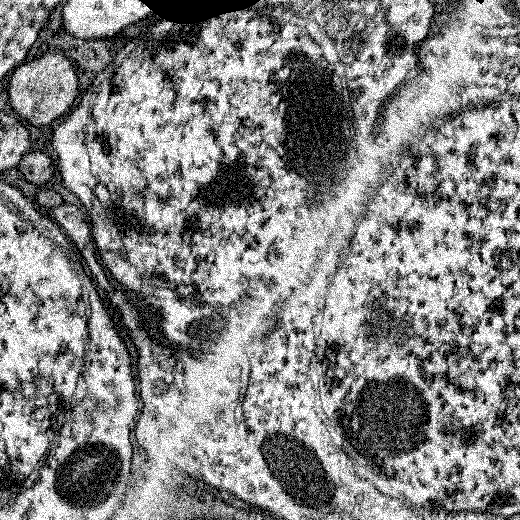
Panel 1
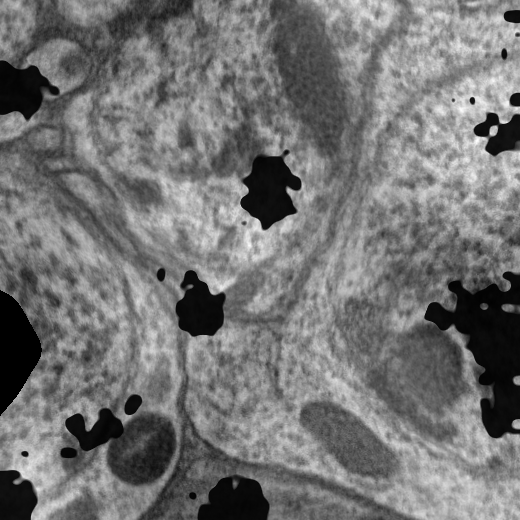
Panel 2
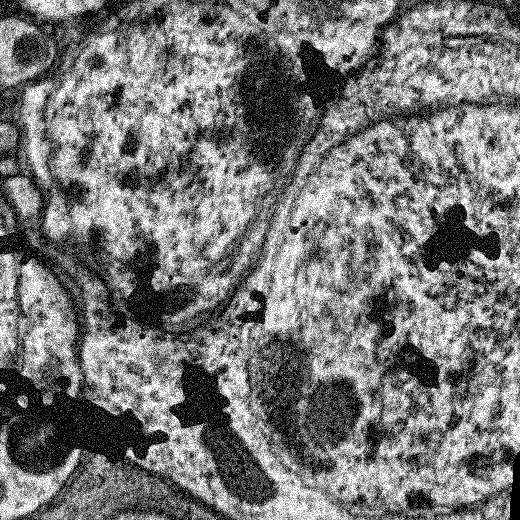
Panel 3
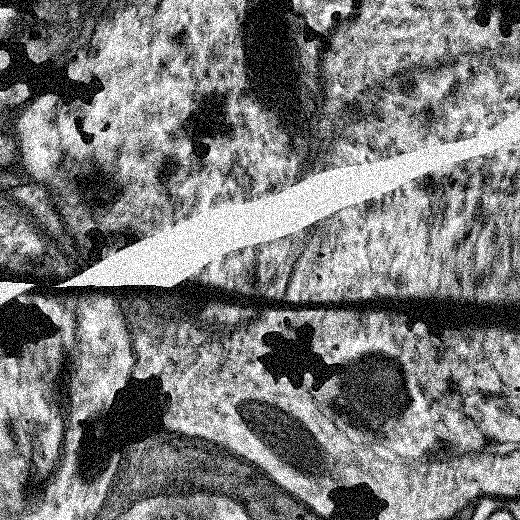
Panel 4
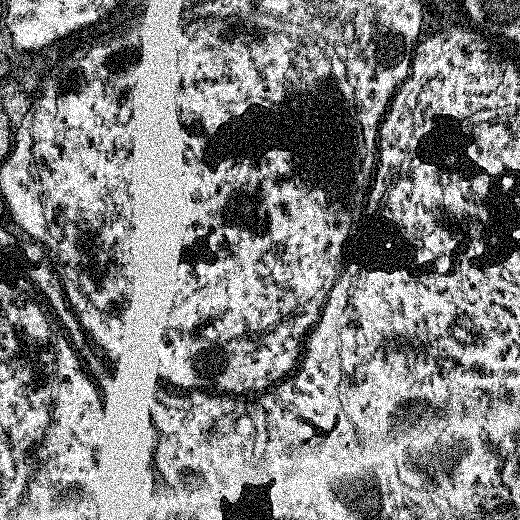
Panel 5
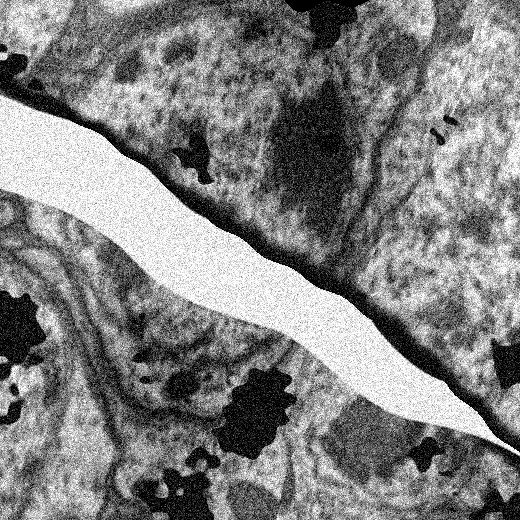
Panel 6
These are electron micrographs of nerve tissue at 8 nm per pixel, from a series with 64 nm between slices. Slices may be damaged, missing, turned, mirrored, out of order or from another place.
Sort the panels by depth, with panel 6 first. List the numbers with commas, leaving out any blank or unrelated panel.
6, 5, 4, 1, 2, 3

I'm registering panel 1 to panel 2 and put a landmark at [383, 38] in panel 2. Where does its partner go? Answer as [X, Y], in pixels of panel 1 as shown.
[388, 91]

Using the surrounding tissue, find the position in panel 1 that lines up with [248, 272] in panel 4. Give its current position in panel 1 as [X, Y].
[263, 279]

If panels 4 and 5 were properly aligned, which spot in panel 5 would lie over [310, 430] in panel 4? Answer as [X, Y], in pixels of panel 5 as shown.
[377, 476]

